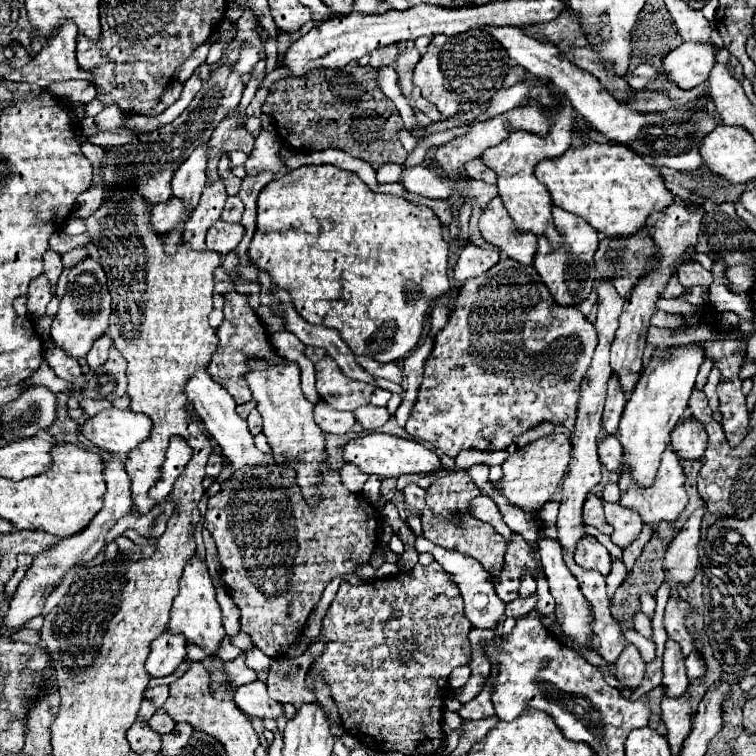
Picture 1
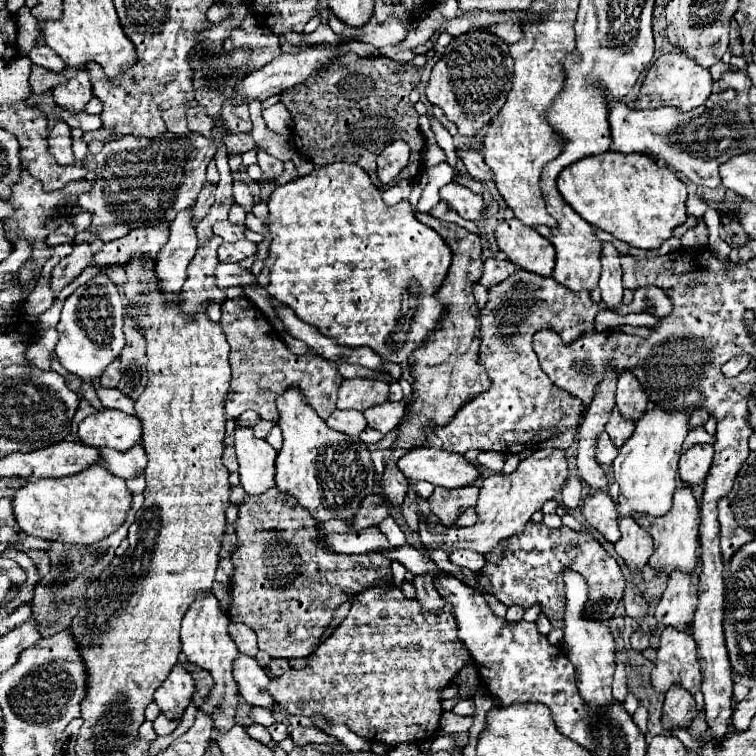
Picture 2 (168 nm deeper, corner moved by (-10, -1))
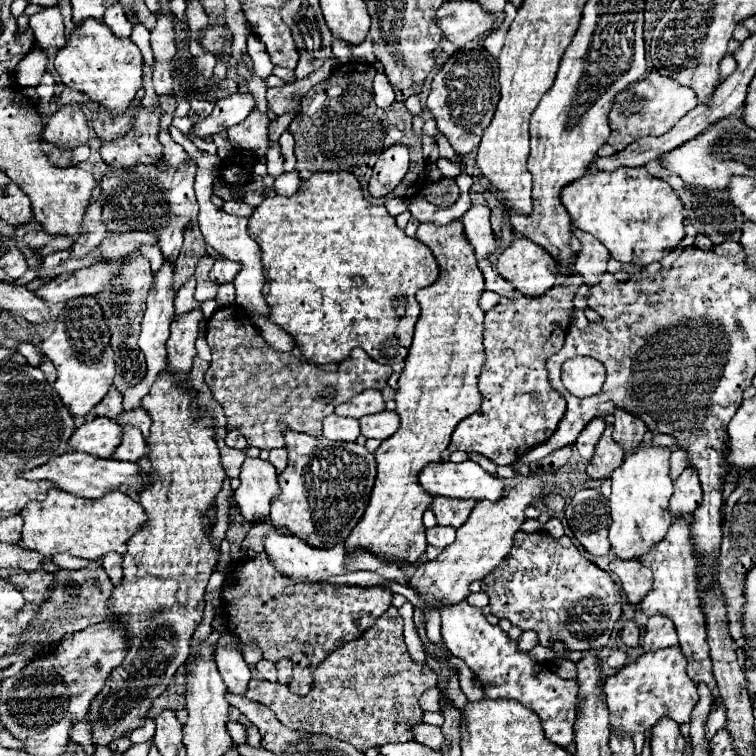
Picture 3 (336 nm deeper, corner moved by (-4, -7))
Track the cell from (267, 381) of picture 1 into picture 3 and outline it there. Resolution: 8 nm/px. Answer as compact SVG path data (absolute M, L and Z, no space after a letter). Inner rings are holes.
M284 430L288 466L278 474L280 494L272 500L270 522L288 528L294 536L316 548L332 548L344 542L362 518L376 478L374 456L356 442L332 444L304 432Z

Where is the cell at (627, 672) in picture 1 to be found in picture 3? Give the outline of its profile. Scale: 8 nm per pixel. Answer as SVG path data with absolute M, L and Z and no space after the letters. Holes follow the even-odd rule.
M626 622L622 628L622 642L626 646L638 646L640 644L640 628L636 626L636 622Z

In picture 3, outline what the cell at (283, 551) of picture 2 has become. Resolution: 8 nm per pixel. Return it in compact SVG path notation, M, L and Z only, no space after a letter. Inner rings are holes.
M264 552L260 556L238 562L230 570L228 580L230 582L222 588L228 632L238 636L240 642L256 644L262 650L264 658L270 662L290 658L294 662L294 676L288 686L296 694L308 694L312 684L312 672L328 656L328 652L334 652L340 644L360 636L392 604L392 590L384 586L336 586L328 582L296 582L288 576L280 576L280 572L272 568L272 562L264 556Z

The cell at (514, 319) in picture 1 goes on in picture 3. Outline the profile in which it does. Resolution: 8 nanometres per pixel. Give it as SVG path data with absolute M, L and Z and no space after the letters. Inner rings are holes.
M572 276L572 280L568 280L564 286L554 286L550 288L546 294L542 296L518 296L508 300L506 296L500 298L500 302L486 312L484 316L484 348L486 348L486 362L482 364L482 374L480 374L480 392L484 396L482 406L478 412L474 412L472 416L464 418L454 434L452 434L452 442L448 446L448 452L456 452L456 450L464 450L464 452L478 452L486 458L490 458L494 464L514 464L522 458L522 454L526 450L530 450L532 446L538 446L542 442L546 442L558 422L562 420L564 412L566 412L566 400L550 386L548 382L548 374L544 368L544 358L556 354L562 344L564 344L564 336L572 324L572 314L574 314L574 306L572 300L576 296L576 290L580 288L580 276Z

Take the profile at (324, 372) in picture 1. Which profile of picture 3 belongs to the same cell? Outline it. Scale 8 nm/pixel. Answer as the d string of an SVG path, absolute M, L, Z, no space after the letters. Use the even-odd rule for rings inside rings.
M364 390L360 396L354 396L350 402L344 402L334 408L334 414L338 416L352 416L352 418L362 418L368 414L376 414L384 410L384 398L380 390Z

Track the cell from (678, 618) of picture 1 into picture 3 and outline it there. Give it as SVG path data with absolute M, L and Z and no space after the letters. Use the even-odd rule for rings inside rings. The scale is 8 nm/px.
M662 648L642 654L604 680L604 694L610 710L610 726L628 736L650 730L662 716L670 716L678 724L690 722L692 708L698 702L696 684L686 674L686 660L680 648Z

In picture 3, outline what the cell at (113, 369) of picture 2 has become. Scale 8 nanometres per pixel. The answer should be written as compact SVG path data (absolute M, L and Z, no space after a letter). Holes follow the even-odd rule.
M112 386L108 390L108 396L104 396L104 400L100 400L100 404L94 408L96 416L108 416L108 418L116 418L118 412L122 410L122 394Z

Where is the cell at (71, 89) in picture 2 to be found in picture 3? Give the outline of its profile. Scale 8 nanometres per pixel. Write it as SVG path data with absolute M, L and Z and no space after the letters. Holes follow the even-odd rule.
M64 104L60 110L50 114L44 126L44 140L62 146L76 148L88 142L88 124L80 104Z

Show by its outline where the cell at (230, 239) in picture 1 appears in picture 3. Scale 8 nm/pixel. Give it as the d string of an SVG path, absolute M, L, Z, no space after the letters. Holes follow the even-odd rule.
M216 258L210 270L210 280L216 284L226 284L226 282L232 282L238 272L240 272L240 262L234 262L228 258Z

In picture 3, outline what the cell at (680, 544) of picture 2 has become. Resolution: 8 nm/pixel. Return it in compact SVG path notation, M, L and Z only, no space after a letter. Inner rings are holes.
M676 516L674 524L668 528L664 540L660 544L654 544L652 552L644 552L640 556L642 562L650 564L654 572L654 584L648 596L642 600L640 608L652 616L652 614L664 614L668 616L678 632L680 648L684 656L688 658L688 676L698 684L704 682L710 686L712 694L716 696L716 704L720 704L716 680L712 676L712 662L708 654L706 644L706 618L700 608L700 596L698 596L698 584L696 584L696 560L692 556L692 542L690 542L690 516Z

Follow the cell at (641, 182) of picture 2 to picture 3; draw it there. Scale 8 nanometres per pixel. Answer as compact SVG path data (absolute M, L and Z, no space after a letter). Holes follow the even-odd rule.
M620 166L612 172L586 172L560 192L572 224L598 238L622 264L648 266L662 260L684 238L682 202L668 182L654 178L646 168Z

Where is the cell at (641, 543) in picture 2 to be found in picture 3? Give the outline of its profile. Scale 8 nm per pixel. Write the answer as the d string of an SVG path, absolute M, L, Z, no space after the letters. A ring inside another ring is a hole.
M612 556L610 568L620 578L622 588L632 604L638 604L652 588L652 570L640 560L616 560L616 556Z

